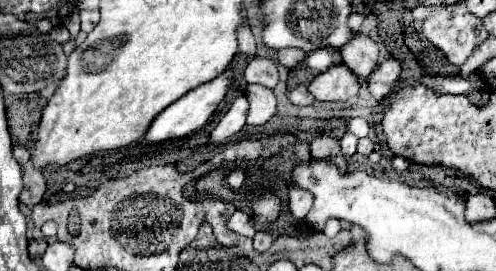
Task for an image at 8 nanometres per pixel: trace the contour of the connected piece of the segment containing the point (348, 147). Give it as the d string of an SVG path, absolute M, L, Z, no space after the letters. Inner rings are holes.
M346 133L346 135L340 139L342 155L344 155L346 159L350 159L350 157L356 153L356 143L358 143L358 137L354 137L352 133Z

